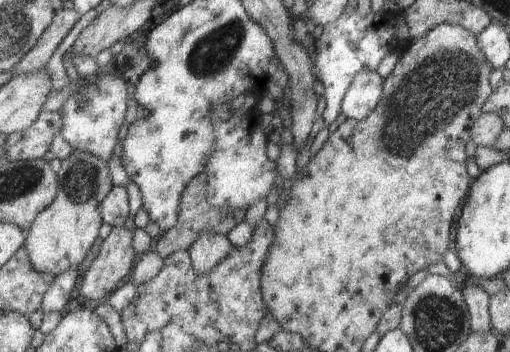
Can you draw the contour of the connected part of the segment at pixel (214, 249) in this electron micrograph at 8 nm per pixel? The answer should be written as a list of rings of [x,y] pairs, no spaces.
[[[202,232],[201,236],[187,249],[191,264],[200,275],[209,272],[228,252],[232,244],[226,236],[212,232]]]

